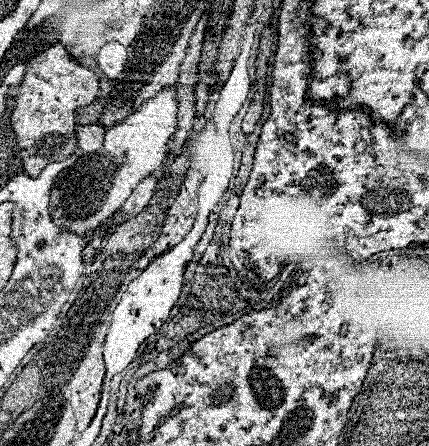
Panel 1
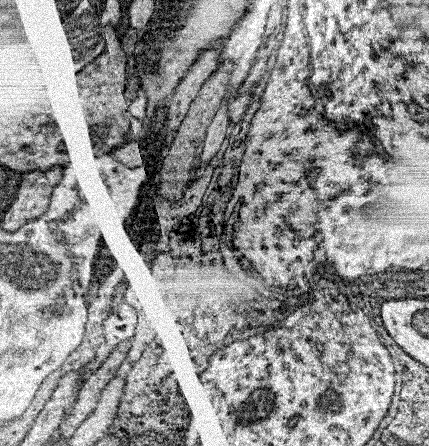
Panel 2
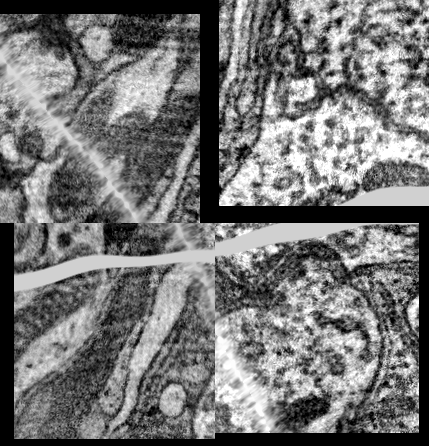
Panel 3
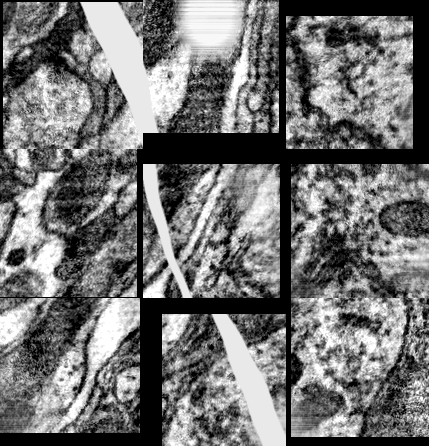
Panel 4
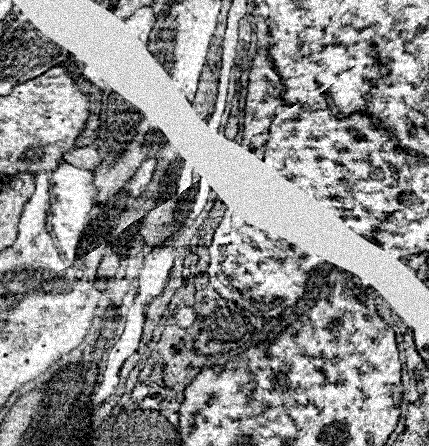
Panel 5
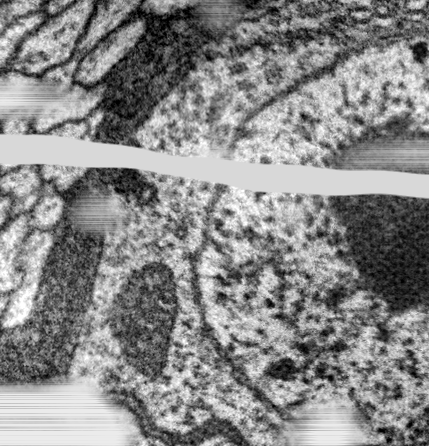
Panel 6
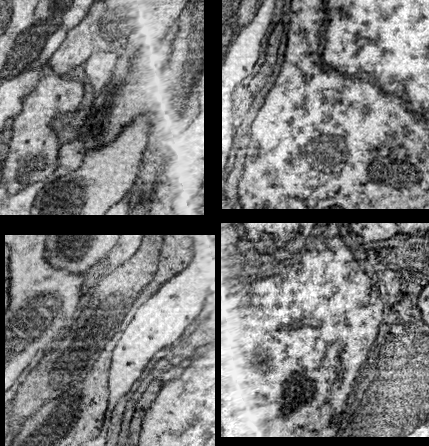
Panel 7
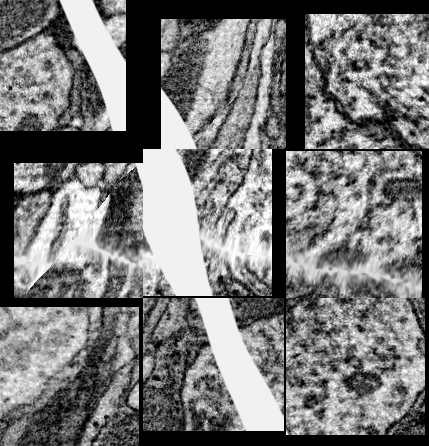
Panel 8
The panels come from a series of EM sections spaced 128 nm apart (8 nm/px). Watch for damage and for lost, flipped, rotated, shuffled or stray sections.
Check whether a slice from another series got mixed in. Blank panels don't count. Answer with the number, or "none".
6

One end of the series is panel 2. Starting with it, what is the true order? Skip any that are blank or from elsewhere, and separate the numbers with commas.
2, 8, 5, 3, 4, 1, 7

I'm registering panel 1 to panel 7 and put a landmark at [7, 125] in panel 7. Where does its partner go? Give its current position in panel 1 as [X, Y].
[16, 110]

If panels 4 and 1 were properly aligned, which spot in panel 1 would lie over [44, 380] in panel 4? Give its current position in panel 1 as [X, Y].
[65, 396]

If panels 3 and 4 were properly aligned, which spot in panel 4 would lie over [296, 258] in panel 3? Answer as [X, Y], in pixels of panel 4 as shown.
[333, 272]

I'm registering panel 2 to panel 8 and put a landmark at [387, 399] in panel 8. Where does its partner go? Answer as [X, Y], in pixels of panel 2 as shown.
[349, 421]

